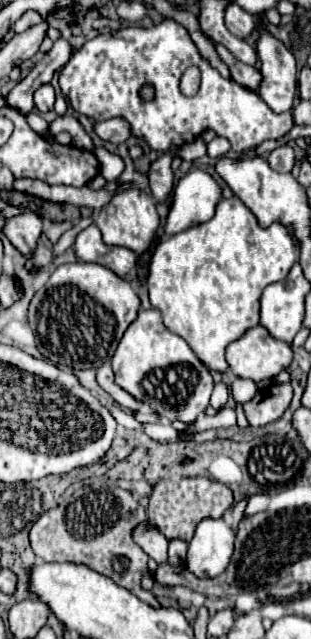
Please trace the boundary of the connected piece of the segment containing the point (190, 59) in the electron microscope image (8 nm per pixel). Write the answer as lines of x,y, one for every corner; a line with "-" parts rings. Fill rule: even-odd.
164,19
150,29
130,27
130,39
120,35
98,35
90,39
64,65
60,89
74,111
94,121
122,117
130,123
132,137
144,139
150,149
160,153
192,143
202,131
212,129
230,141
236,155
242,155
266,139
280,139
294,125
290,113
272,113
256,91
242,89
242,85
224,79
212,69
198,55
188,31
174,19
-
190,65
202,71
200,91
194,97
186,97
180,91
180,77
-
144,87
154,89
152,99
140,95

